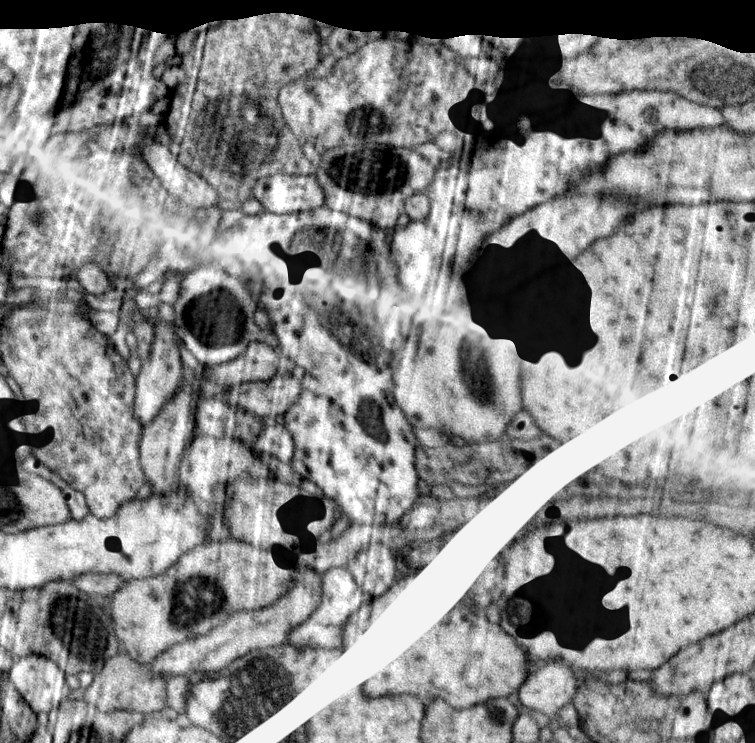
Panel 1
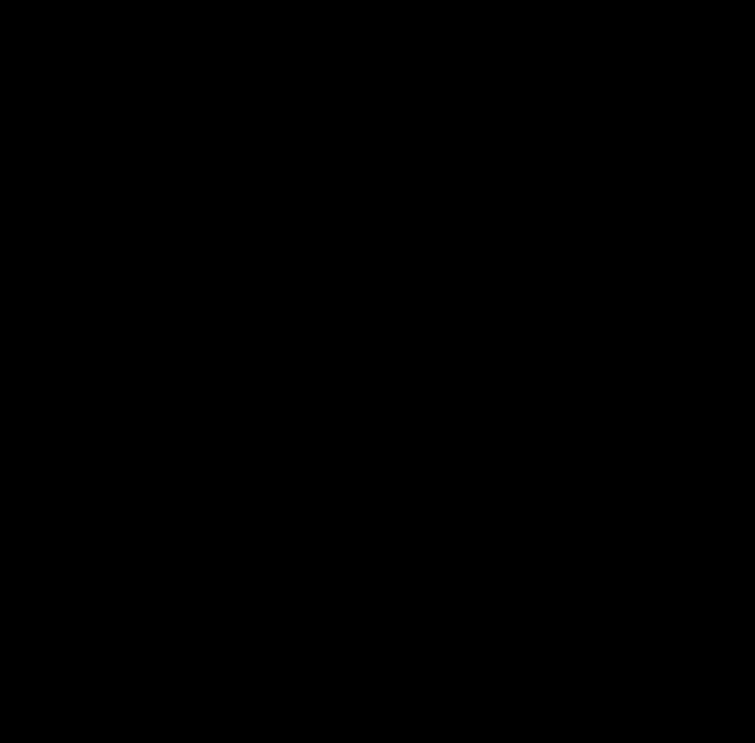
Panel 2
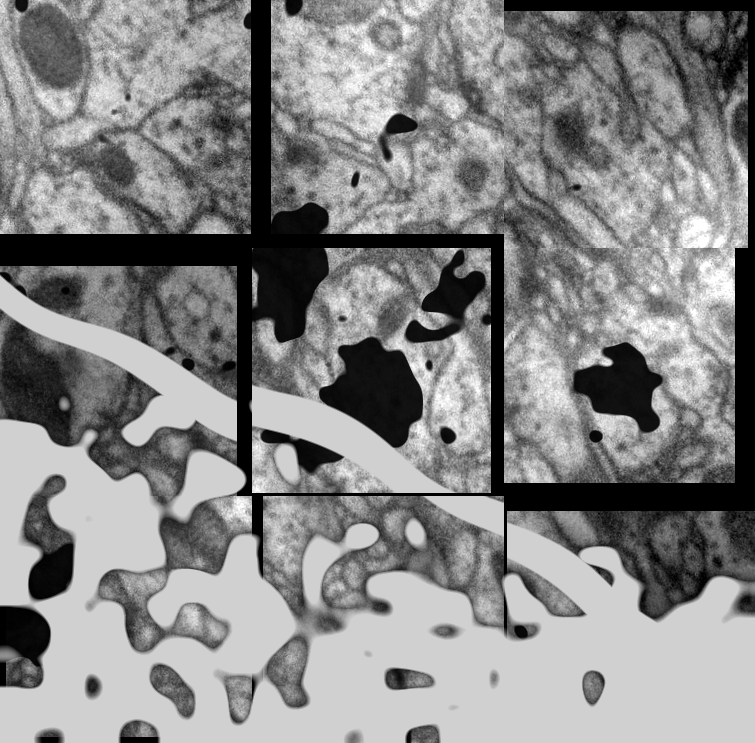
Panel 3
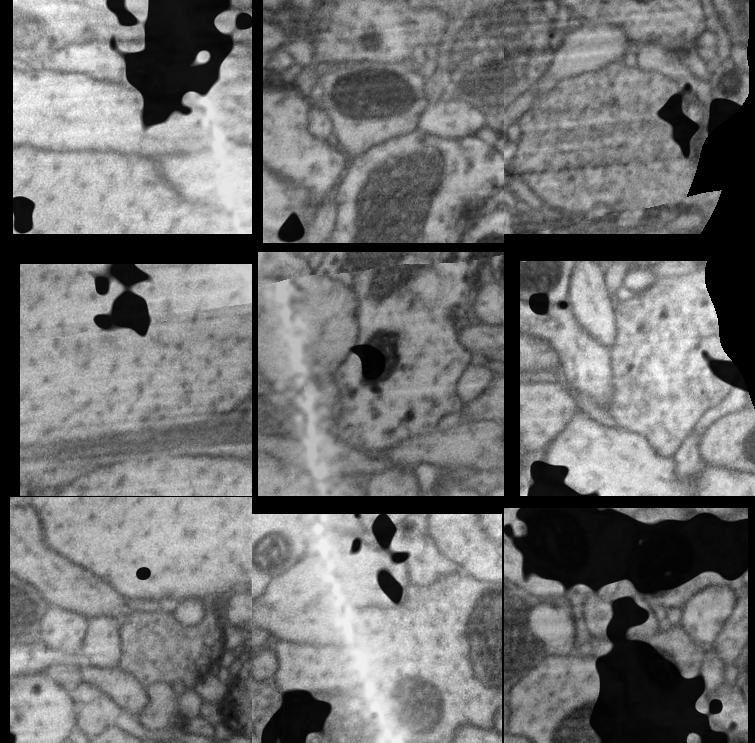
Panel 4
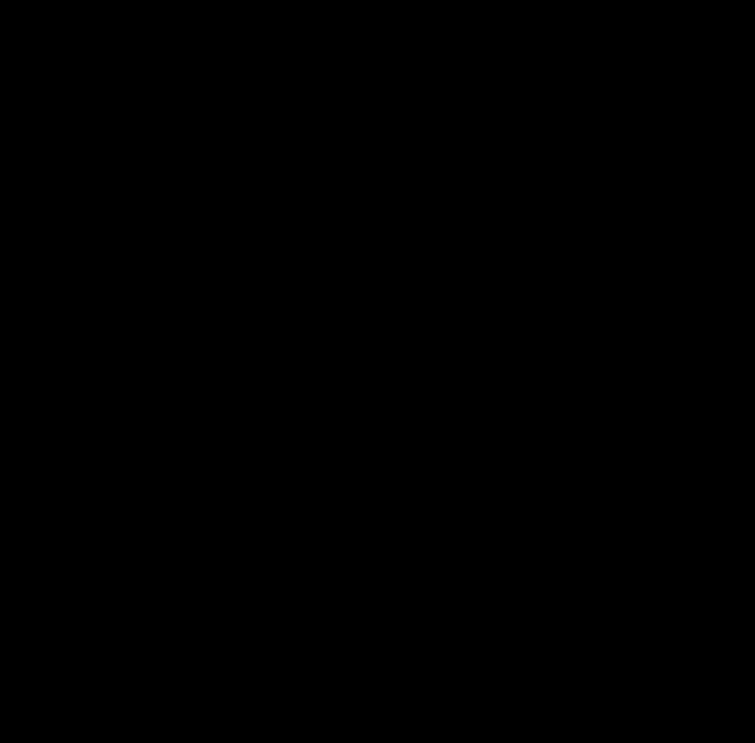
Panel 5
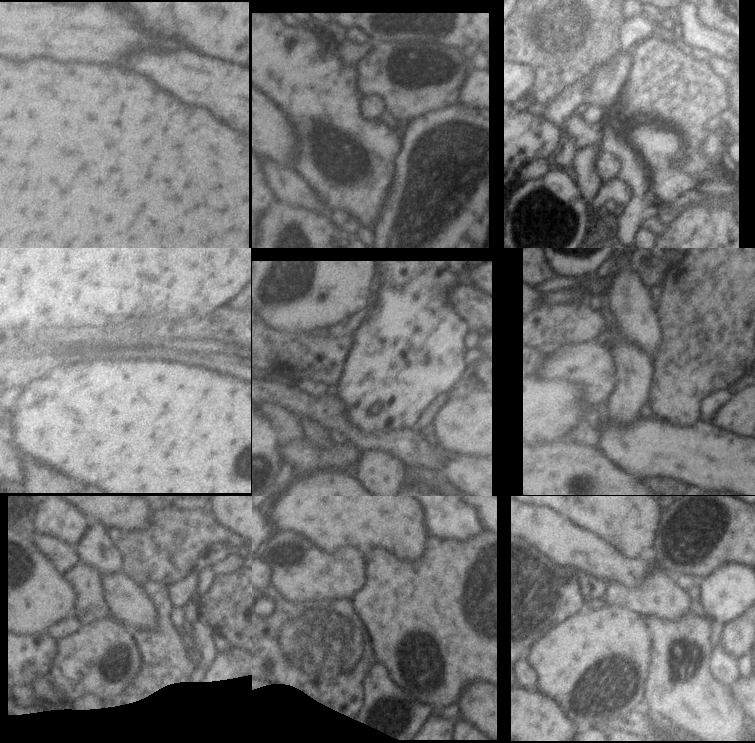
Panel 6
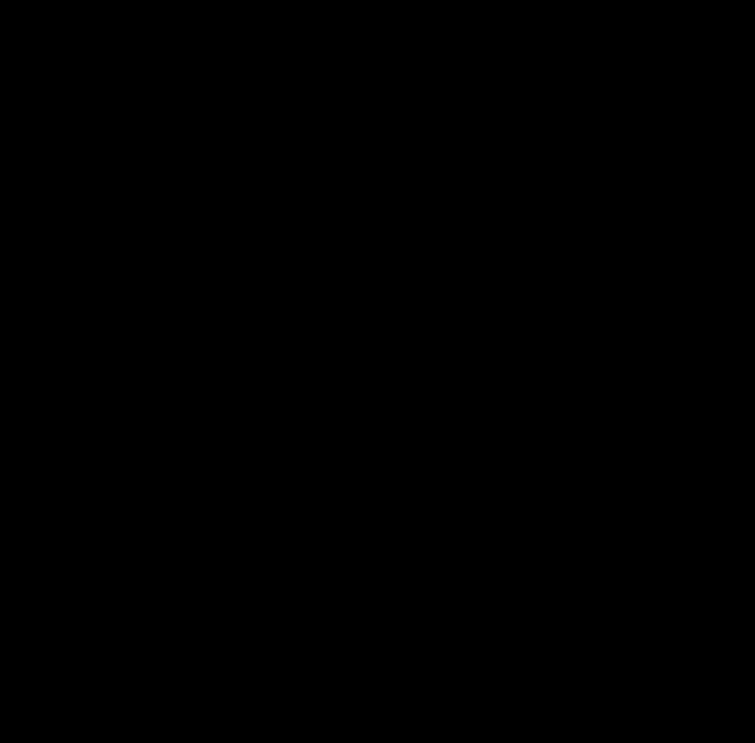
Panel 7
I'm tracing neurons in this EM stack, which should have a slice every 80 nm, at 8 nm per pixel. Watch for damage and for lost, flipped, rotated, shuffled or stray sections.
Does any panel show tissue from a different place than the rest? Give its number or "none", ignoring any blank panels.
3

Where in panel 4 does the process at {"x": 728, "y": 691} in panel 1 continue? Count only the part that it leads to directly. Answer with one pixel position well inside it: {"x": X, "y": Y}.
{"x": 65, "y": 630}

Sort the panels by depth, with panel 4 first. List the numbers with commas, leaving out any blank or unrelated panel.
4, 1, 6

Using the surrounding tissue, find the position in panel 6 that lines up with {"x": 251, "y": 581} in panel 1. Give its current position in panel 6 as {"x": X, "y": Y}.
{"x": 537, "y": 473}

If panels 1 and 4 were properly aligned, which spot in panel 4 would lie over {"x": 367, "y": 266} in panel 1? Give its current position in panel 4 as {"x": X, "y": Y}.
{"x": 367, "y": 188}

